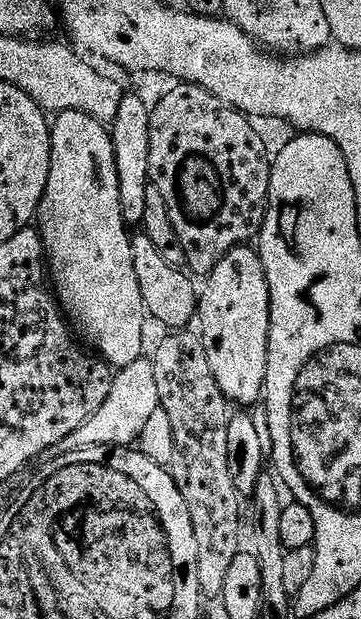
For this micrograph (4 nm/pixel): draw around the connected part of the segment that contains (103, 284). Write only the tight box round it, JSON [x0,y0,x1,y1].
[39,111,147,369]

